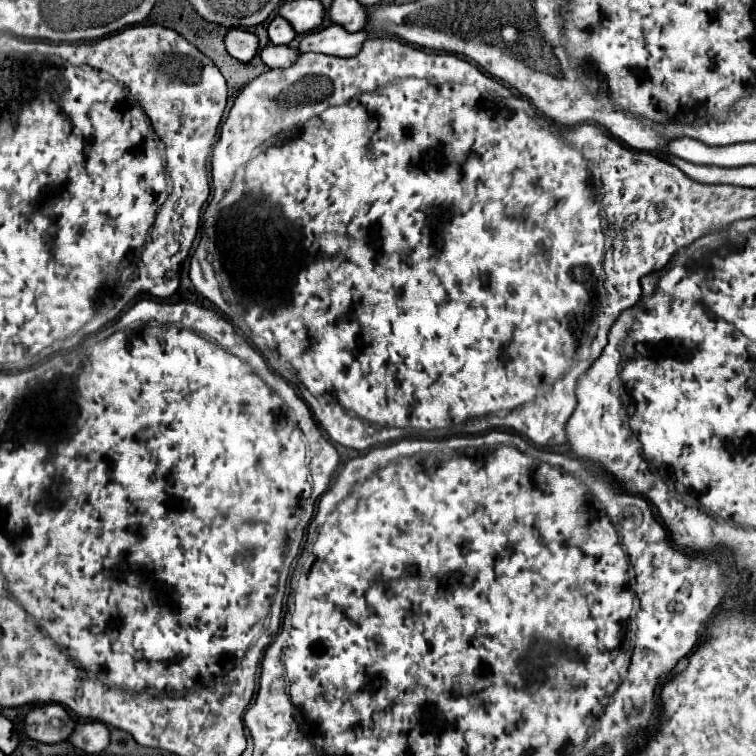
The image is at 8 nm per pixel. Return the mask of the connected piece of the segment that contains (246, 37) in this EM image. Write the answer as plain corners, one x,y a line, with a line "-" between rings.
231,28
225,36
227,52
237,58
239,62
251,62
251,58
259,50
259,38
243,28

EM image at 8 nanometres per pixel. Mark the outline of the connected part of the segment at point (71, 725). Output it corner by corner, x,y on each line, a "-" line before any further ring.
45,704
31,710
25,718
25,732
29,738
57,744
67,740
75,730
75,720
59,704

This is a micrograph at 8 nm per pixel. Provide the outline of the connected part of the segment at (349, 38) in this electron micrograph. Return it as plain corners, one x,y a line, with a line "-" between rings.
331,24
323,30
315,30
307,34
299,44
299,52
321,52
339,58
349,58
359,54
365,40
367,40
365,30
351,34
343,26

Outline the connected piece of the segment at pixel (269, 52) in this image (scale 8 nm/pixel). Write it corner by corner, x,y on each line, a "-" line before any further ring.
269,44
261,50
261,58
269,68
289,68
299,58
299,52
289,46
275,46

